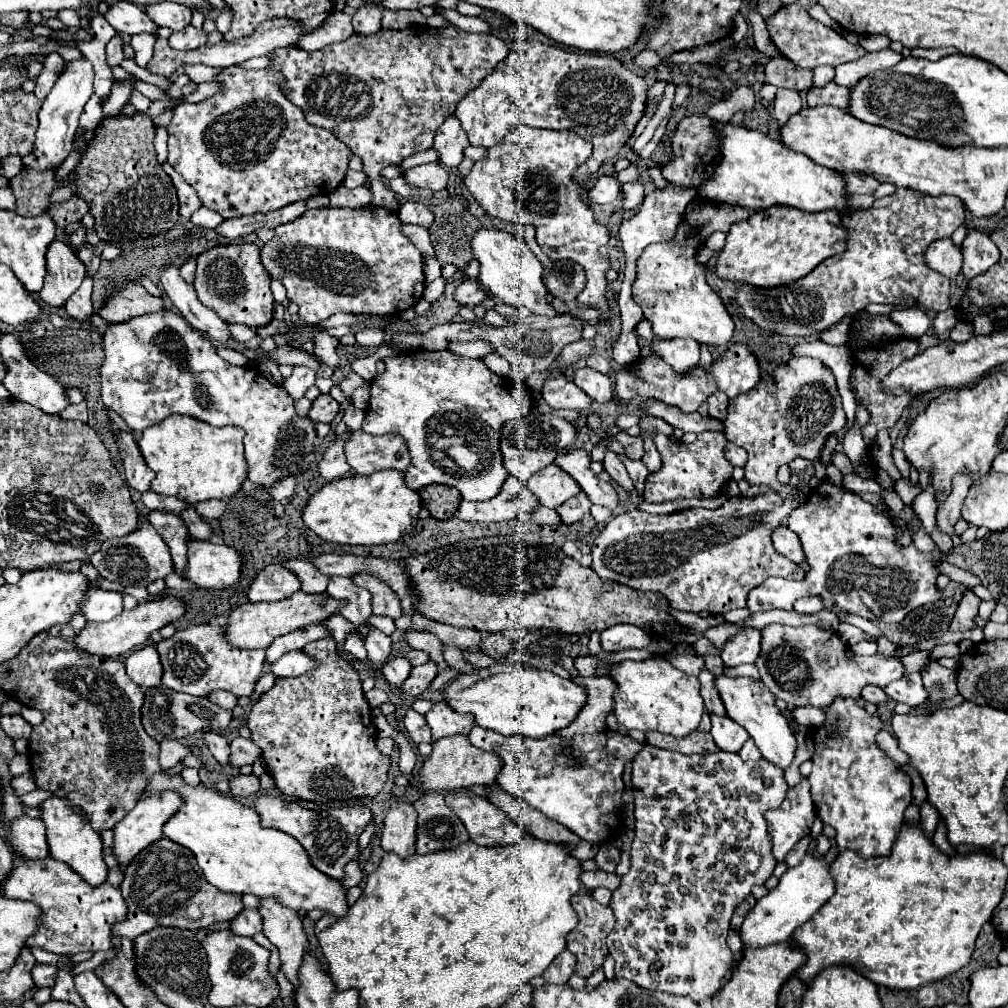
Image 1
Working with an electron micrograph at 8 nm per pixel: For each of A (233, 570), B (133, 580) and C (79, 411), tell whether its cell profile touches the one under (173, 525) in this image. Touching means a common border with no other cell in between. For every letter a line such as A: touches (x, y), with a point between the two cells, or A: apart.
A: touches (187, 557)
B: touches (162, 540)
C: apart

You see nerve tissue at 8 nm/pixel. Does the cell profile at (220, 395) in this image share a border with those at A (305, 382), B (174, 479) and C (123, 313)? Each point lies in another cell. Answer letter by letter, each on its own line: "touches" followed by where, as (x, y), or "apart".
A: touches (287, 392)
B: touches (208, 424)
C: touches (138, 316)

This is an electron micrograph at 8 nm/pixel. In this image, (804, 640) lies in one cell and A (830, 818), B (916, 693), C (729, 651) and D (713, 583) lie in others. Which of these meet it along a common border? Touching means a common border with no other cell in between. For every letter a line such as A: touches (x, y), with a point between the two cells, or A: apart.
A: touches (837, 698)
B: touches (894, 681)
C: touches (760, 646)
D: apart

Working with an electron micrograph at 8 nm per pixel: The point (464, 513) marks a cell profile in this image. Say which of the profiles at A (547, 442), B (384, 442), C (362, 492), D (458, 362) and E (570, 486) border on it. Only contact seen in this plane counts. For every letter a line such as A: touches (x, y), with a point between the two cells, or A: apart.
A: touches (516, 478)
B: apart
C: touches (457, 508)
D: touches (489, 498)
E: touches (533, 493)

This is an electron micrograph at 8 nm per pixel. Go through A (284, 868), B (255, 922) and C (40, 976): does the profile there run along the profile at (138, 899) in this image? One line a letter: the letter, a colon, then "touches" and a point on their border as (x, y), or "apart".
A: touches (199, 867)
B: touches (237, 914)
C: apart

